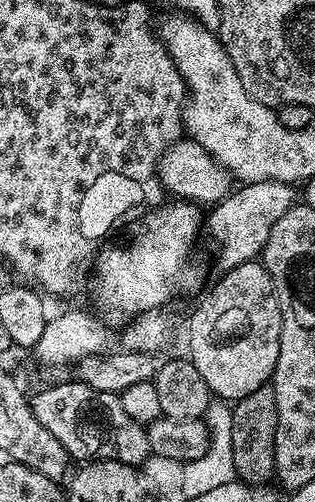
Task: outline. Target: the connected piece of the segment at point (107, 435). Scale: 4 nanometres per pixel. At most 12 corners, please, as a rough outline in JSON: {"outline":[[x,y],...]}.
{"outline":[[79,381],[32,395],[71,460],[138,467],[146,427],[117,394]]}

